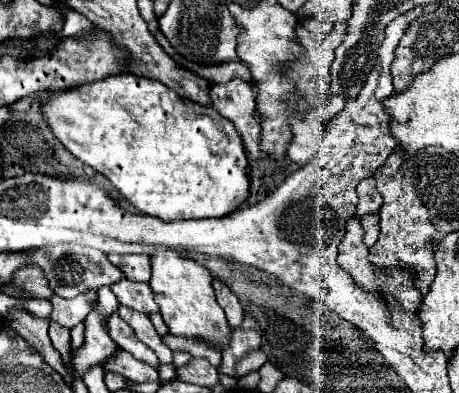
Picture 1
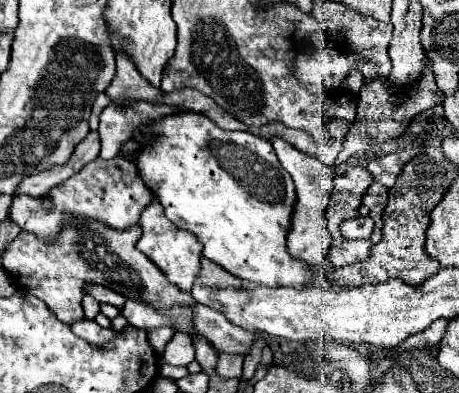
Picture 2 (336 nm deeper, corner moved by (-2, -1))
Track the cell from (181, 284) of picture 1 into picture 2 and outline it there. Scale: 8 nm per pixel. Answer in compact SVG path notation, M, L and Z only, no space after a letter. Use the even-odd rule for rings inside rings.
M155 194L151 198L151 204L141 212L139 222L143 228L143 236L137 244L137 248L145 256L149 256L151 262L155 262L173 284L179 284L179 288L183 288L183 290L191 290L195 274L199 272L199 258L201 258L201 250L203 250L203 244L197 240L197 236L191 232L179 230L171 220L167 220L167 216L163 214L163 206L159 204Z

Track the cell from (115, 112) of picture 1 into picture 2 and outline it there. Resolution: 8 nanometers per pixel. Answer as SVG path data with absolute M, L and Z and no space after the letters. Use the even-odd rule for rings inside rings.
M181 112L157 118L149 128L159 134L153 142L135 154L133 164L141 178L153 190L165 208L165 216L181 230L193 232L205 246L203 256L225 268L229 274L249 280L259 286L311 286L315 270L297 260L287 250L287 232L291 230L291 214L295 206L295 184L289 172L279 164L269 140L249 132L225 132L217 128L207 116L195 112Z

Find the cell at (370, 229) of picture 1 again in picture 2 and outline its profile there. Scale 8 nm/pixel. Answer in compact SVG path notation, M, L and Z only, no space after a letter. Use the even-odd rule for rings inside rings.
M373 182L365 196L363 196L363 202L361 202L361 208L359 208L359 214L361 216L371 216L375 220L375 230L371 234L371 240L373 244L377 244L381 240L381 214L383 214L383 208L387 204L387 188L383 188L383 184L379 182Z

